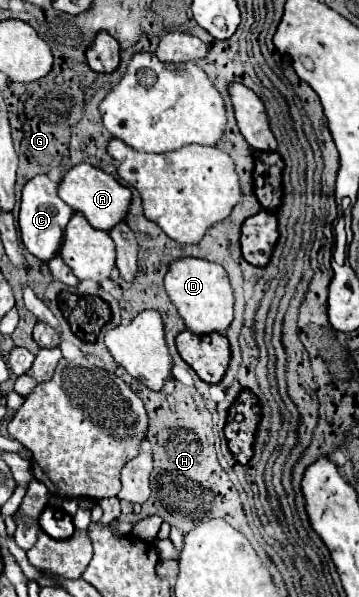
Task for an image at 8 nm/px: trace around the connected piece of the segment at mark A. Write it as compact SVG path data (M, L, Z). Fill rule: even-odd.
M76 164L72 166L58 184L58 196L74 210L86 216L86 220L98 230L110 230L114 224L122 222L128 212L130 204L130 190L122 186L114 176L106 174L104 170L90 166L90 164Z

